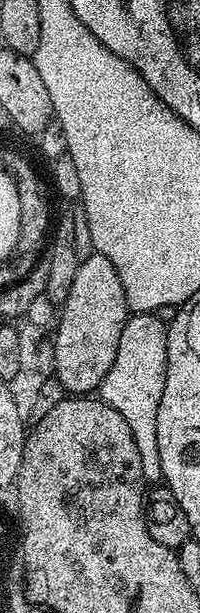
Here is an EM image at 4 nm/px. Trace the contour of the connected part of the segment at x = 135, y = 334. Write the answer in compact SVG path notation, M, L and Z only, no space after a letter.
M157 312L127 316L124 331L120 331L120 347L116 347L116 359L112 359L112 367L108 367L108 375L104 375L100 386L101 400L120 411L124 423L128 423L132 439L136 439L136 451L140 451L142 473L150 483L162 481L160 447L156 443L156 415L164 395L168 367L168 325L158 317L161 316Z

